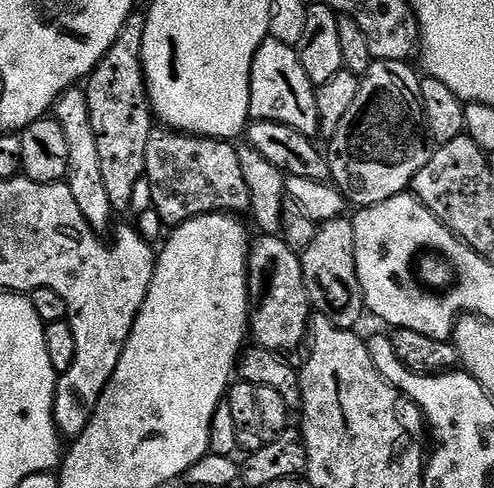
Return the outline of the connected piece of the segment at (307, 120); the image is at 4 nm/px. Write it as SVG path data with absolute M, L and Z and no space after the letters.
M271 37L265 39L252 62L248 114L256 121L265 119L271 123L290 125L290 129L309 137L320 135L316 88L312 86L310 77L306 77L306 69L302 69L297 48Z

